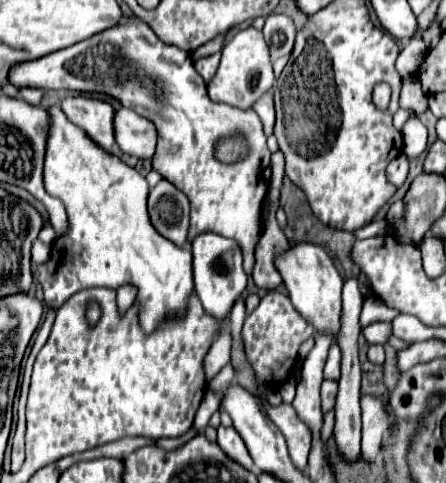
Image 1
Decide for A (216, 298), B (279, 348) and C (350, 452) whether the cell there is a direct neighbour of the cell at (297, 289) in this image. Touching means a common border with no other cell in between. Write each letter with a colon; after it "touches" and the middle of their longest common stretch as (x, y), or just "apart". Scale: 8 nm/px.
A: apart
B: touches (298, 310)
C: touches (341, 309)

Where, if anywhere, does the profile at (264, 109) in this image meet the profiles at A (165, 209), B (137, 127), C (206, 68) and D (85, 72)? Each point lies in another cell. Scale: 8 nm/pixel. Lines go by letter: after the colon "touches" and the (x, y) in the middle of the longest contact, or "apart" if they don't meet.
A: apart
B: apart
C: apart
D: touches (260, 121)

